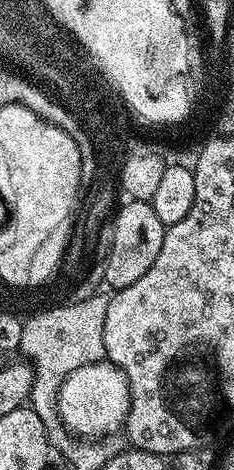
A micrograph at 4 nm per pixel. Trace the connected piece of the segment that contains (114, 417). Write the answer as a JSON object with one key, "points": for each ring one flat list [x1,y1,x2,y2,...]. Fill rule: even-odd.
{"points":[[107,360,89,363,66,376,58,395,58,417,61,425,81,439,98,440,125,427,130,413,130,387,127,376]]}

